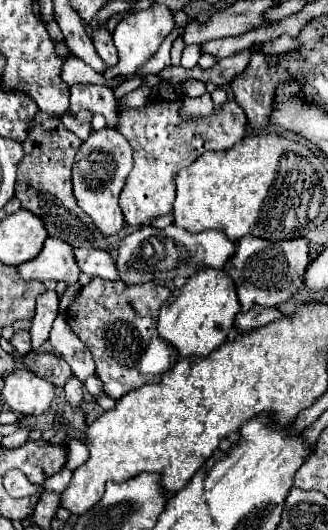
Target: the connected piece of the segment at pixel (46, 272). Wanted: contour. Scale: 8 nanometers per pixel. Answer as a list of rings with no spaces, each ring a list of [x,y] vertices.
[[[53,237],[45,241],[41,253],[35,259],[19,265],[17,271],[23,281],[63,281],[67,287],[77,283],[81,273],[71,245]]]

